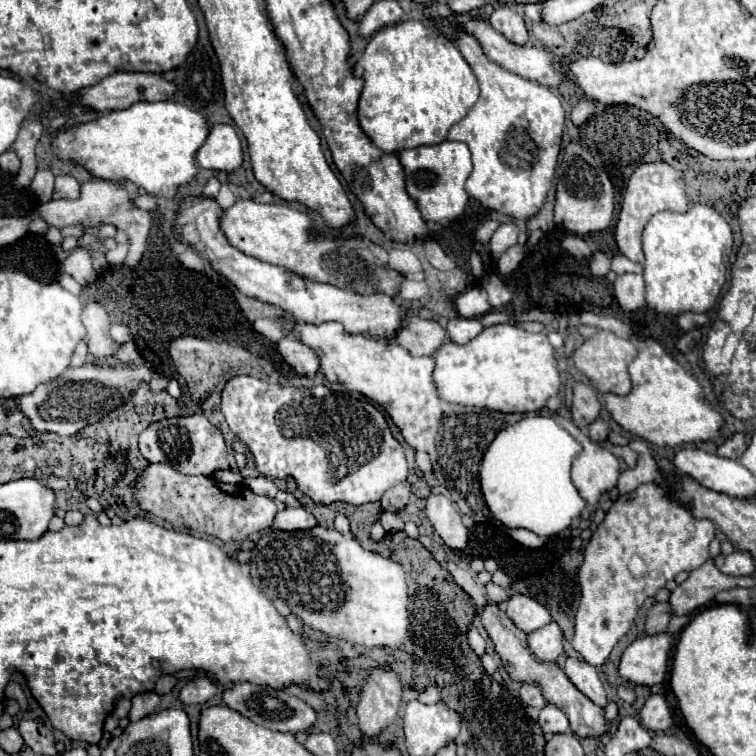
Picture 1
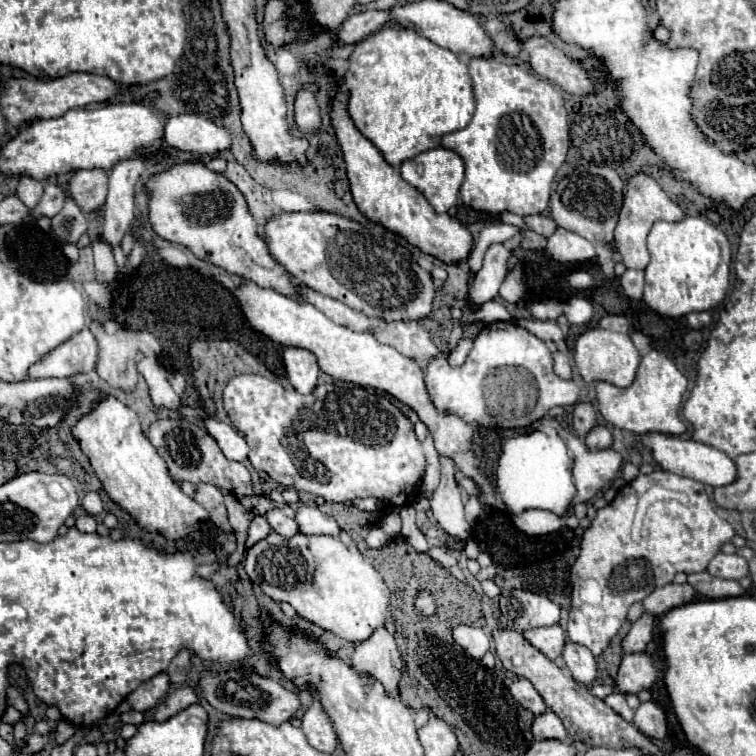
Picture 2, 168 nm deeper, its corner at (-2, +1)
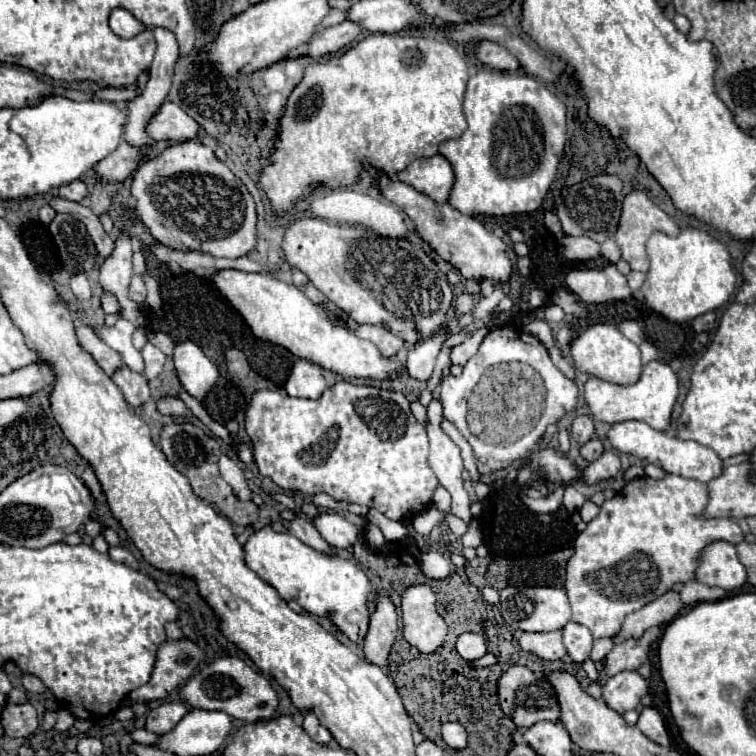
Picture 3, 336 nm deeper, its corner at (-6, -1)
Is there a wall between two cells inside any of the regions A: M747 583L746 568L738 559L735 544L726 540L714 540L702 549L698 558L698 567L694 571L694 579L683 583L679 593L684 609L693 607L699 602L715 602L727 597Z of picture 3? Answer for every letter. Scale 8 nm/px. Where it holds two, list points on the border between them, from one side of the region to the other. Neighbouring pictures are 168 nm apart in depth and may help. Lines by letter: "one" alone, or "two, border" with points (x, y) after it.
A: two, border (693, 579), (702, 584), (721, 587), (728, 593)

